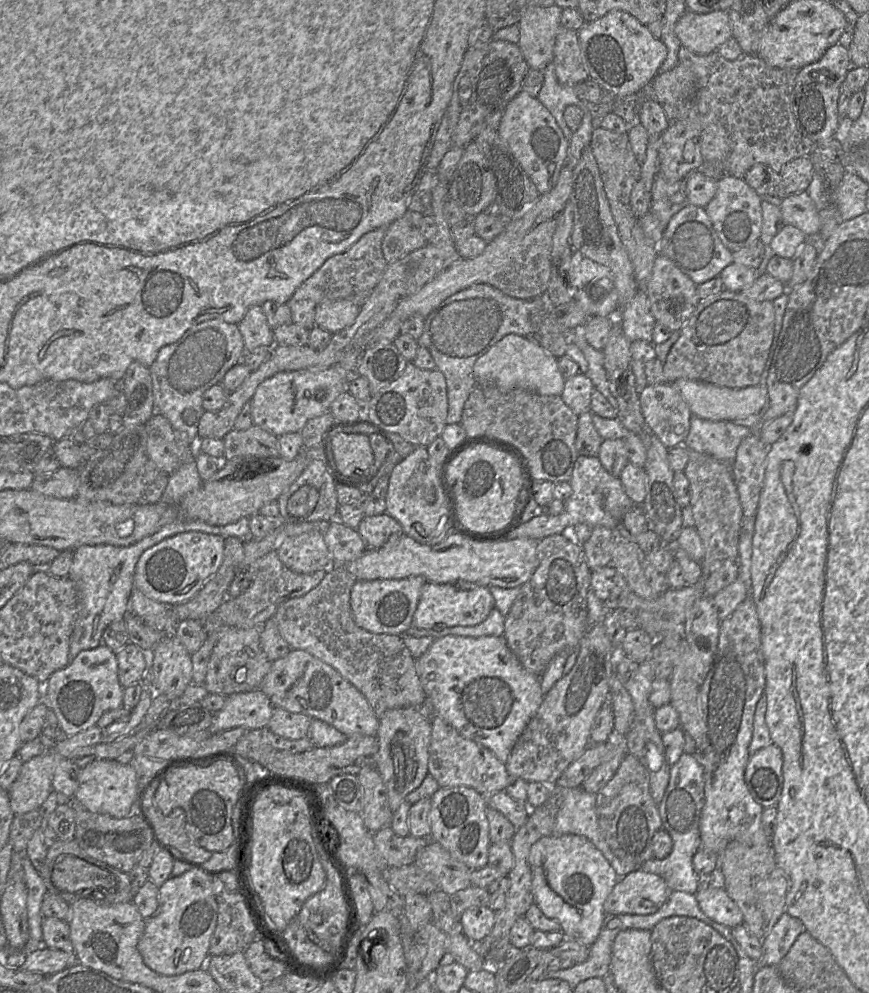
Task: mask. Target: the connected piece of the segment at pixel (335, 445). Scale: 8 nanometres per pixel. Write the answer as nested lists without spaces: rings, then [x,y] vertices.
[[[337,433],[331,439],[334,468],[342,475],[358,478],[369,475],[374,461],[367,434]]]

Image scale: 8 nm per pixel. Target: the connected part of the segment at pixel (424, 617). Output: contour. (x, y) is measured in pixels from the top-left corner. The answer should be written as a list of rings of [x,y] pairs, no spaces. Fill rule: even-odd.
[[[466,581],[446,584],[426,582],[421,589],[412,627],[442,630],[454,626],[475,626],[483,622],[494,607],[494,598],[486,586]]]

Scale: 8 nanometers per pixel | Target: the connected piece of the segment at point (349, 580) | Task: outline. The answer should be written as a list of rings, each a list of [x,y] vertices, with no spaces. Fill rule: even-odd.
[[[332,562],[323,580],[301,597],[282,603],[272,616],[283,639],[291,649],[303,650],[332,666],[367,699],[377,717],[386,711],[404,707],[423,707],[427,703],[417,672],[416,659],[402,636],[375,634],[356,625],[350,606],[351,589],[358,580],[343,566]]]

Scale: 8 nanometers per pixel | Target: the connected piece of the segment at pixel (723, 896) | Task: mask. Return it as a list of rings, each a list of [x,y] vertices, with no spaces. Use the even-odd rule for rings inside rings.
[[[719,875],[713,879],[702,880],[695,893],[700,909],[709,918],[729,928],[743,924],[743,914],[720,884]]]

